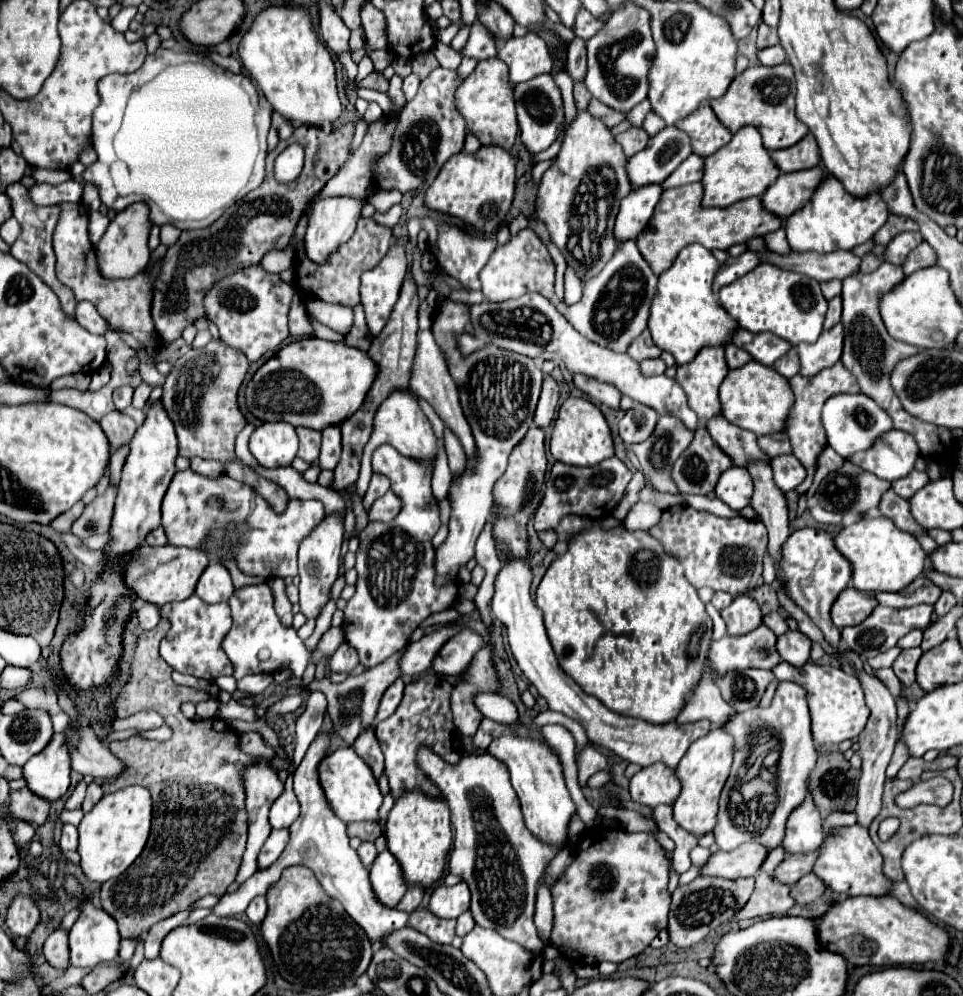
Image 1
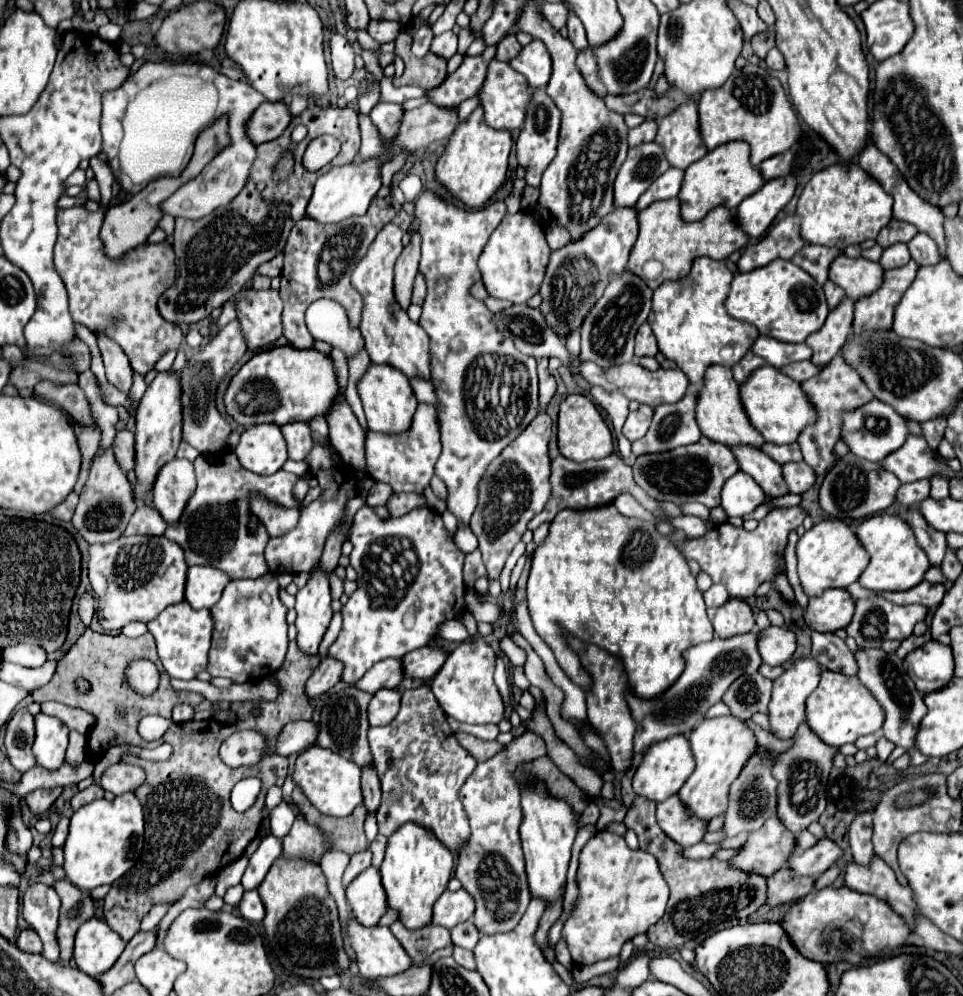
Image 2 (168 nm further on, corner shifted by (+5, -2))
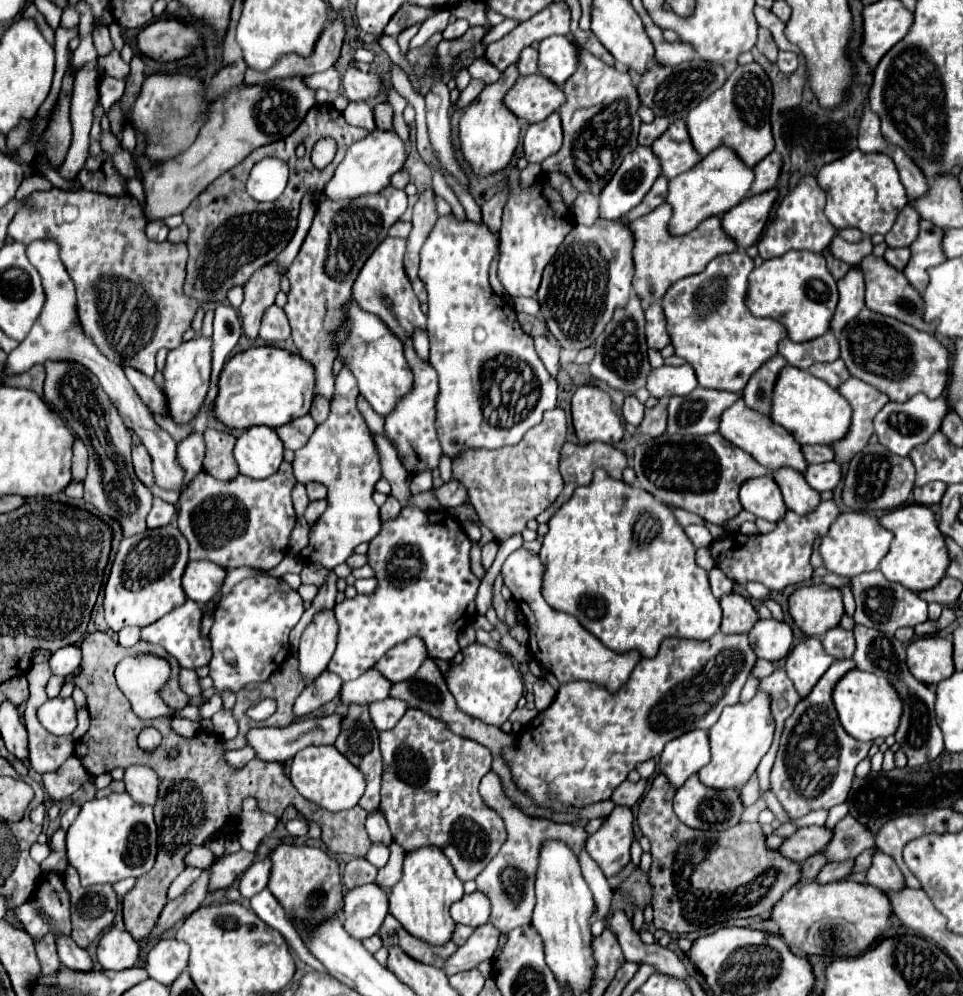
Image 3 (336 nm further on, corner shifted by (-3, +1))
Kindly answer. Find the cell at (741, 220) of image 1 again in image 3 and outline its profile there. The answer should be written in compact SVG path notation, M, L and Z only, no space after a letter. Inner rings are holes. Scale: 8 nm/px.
M660 204L660 208L652 210L648 216L642 216L640 220L634 220L632 224L628 224L628 228L634 236L634 248L632 248L634 280L632 280L632 288L644 306L662 302L666 290L674 282L678 282L680 278L702 272L702 268L712 258L726 254L730 250L736 250L736 244L724 232L724 228L716 216L704 220L700 226L696 226L692 232L688 232L684 236L672 236L666 230L668 220L672 218L670 210L672 208L668 208L668 204Z

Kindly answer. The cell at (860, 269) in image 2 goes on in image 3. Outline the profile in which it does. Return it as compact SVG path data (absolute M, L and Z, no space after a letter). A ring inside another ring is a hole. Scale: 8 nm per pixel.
M866 256L862 262L862 272L864 272L864 278L866 278L866 306L874 312L880 312L884 316L892 316L904 324L910 324L912 328L916 330L922 330L922 332L928 332L928 334L936 334L936 322L924 322L922 318L922 312L924 312L924 300L920 296L920 292L916 288L912 288L906 280L906 276L892 268L884 258L878 258L878 256Z

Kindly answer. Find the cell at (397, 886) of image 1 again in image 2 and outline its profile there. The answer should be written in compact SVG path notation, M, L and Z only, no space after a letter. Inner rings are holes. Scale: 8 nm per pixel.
M376 867L362 871L348 887L346 899L354 917L362 925L376 925L388 909L388 899L382 887L382 877Z

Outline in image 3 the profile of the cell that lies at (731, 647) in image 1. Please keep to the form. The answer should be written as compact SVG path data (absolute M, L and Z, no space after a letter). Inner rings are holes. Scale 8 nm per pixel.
M714 634L710 640L684 640L684 638L666 638L658 650L658 654L654 658L642 658L638 662L638 666L634 668L634 672L630 674L628 682L618 690L618 692L610 692L606 690L604 686L596 684L596 682L586 682L586 680L576 680L576 682L566 682L558 688L558 694L556 694L556 700L546 708L542 710L534 720L530 720L526 726L522 726L516 742L510 746L510 748L504 748L500 752L500 758L504 760L504 764L510 768L512 772L512 780L516 784L516 788L520 788L522 792L526 792L530 796L530 800L542 808L552 808L554 812L564 812L568 808L584 808L588 804L594 804L594 802L602 802L602 800L608 800L614 792L614 788L618 784L622 784L626 778L628 778L628 772L632 772L640 762L646 762L646 760L652 760L656 756L662 754L664 746L678 738L680 734L686 734L690 730L696 730L696 728L702 728L702 730L708 730L716 724L716 720L720 718L720 712L724 706L730 706L730 704L738 704L740 700L740 692L750 676L750 670L756 662L756 654L754 650L750 648L750 642L748 642L748 636L746 634Z

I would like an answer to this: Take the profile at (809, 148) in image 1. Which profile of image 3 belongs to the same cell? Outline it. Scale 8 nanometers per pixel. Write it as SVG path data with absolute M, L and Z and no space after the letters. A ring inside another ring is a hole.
M776 152L768 154L764 160L760 160L752 170L754 170L754 182L752 182L752 188L750 192L752 194L762 194L762 192L768 192L776 186L778 182L778 174L780 174L780 156L776 156Z

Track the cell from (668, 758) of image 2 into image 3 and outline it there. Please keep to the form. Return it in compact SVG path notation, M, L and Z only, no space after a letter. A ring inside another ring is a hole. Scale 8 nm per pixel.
M692 730L674 738L660 756L660 772L674 784L682 786L688 776L696 774L710 760L710 742L704 730Z

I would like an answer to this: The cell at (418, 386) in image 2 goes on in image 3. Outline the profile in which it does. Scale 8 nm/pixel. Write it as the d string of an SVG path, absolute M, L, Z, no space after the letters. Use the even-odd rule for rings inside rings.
M416 328L412 334L414 348L422 360L428 360L428 330L426 328Z

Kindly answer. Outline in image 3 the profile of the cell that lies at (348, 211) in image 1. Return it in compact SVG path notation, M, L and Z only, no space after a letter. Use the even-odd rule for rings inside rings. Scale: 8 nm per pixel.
M372 130L364 140L354 142L346 158L336 168L332 180L326 184L324 194L330 200L352 200L364 194L376 194L390 184L390 176L398 172L406 162L406 146L394 130Z

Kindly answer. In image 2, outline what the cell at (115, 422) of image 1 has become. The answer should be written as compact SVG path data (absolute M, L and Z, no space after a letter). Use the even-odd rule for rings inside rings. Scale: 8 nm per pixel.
M130 429L116 431L116 439L112 443L114 457L122 469L132 469L134 463L134 433Z

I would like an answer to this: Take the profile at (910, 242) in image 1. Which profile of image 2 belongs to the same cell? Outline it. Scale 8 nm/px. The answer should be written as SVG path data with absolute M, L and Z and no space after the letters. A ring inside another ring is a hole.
M918 233L912 241L908 241L908 251L918 265L934 265L940 261L936 243L924 233Z

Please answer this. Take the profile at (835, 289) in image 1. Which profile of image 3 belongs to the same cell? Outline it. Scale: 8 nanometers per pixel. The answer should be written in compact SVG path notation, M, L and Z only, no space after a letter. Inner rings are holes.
M838 234L834 236L834 240L830 242L830 250L836 258L848 262L848 264L858 264L864 256L872 254L872 240L868 236L864 236L860 240L860 244L850 244L846 240L842 240Z

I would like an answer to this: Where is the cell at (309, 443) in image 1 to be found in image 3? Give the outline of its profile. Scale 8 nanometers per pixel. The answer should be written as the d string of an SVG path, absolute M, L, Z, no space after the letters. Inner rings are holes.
M306 414L306 416L300 416L300 418L284 424L284 426L278 426L274 430L280 436L280 440L284 442L284 448L298 450L308 442L308 436L312 436L314 428L316 428L316 424L314 424L312 416Z

